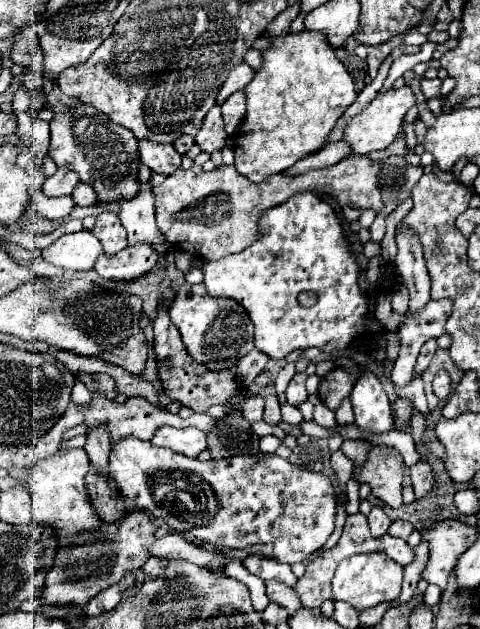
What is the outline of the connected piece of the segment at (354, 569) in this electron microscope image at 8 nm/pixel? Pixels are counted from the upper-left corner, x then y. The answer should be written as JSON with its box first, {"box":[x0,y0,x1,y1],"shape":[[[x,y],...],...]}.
{"box":[332,553,404,609],"shape":[[[362,553],[362,555],[352,555],[344,559],[336,575],[332,579],[332,589],[334,589],[334,599],[336,601],[346,601],[354,609],[368,609],[374,607],[382,601],[394,601],[400,595],[402,587],[402,573],[404,567],[392,561],[386,553]]]}

